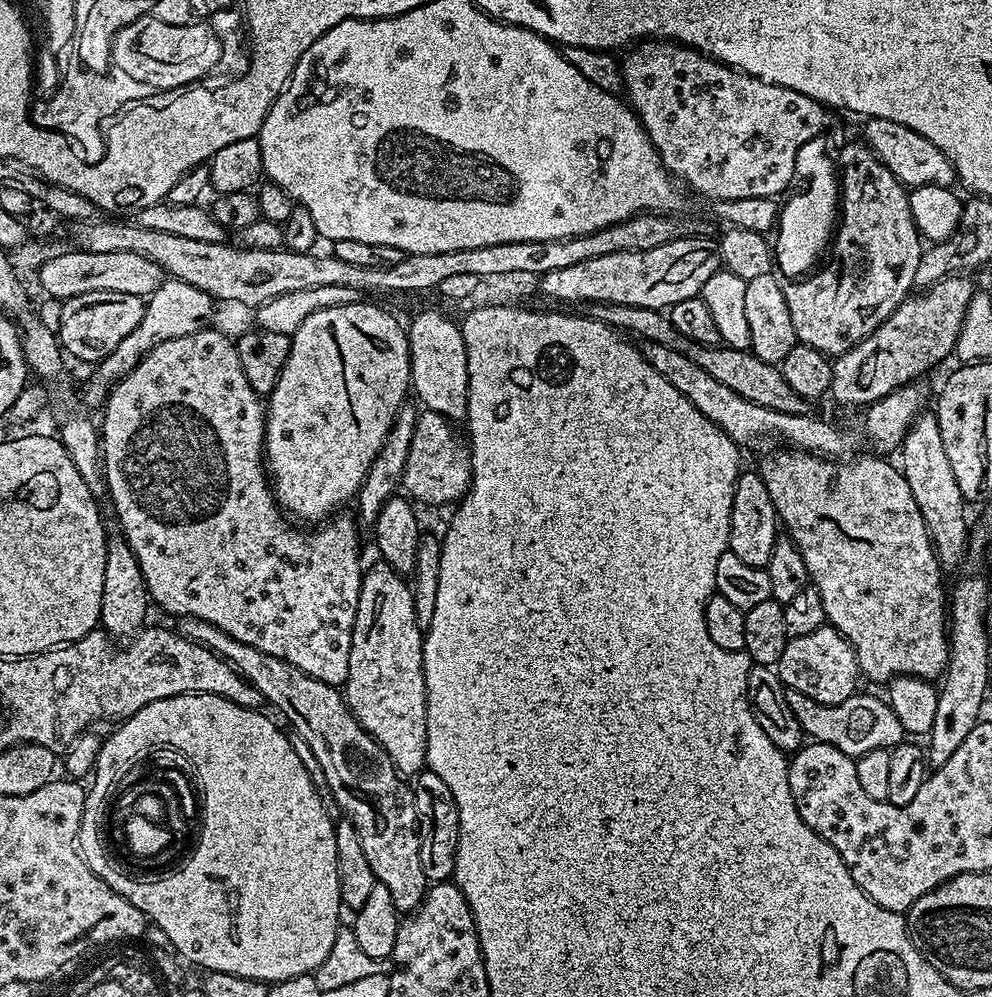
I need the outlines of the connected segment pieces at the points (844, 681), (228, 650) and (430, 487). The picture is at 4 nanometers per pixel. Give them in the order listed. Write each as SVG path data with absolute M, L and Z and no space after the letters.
M831 626L791 637L774 667L785 688L798 690L798 694L806 694L806 698L814 698L819 704L846 702L846 698L857 695L856 679L862 676L850 642Z
M184 618L179 624L180 635L206 646L228 661L264 695L269 705L272 703L288 719L287 727L293 733L296 731L295 735L314 750L314 758L318 758L326 773L326 782L330 782L330 790L341 813L358 830L358 838L362 838L362 851L370 861L370 870L374 870L378 883L390 890L397 912L413 912L430 887L430 881L422 874L416 793L409 781L396 771L386 750L382 750L348 709L341 689L298 670L298 666L282 658L274 658L274 654L266 654L254 646L246 646L246 642L238 642L238 638L230 638L230 634L218 630L218 626L210 622Z
M424 410L417 415L414 438L410 438L410 452L406 454L402 481L403 491L417 505L455 505L464 499L472 485L472 454L469 445L462 436L460 441L459 434L452 428L455 428L453 421L437 412Z

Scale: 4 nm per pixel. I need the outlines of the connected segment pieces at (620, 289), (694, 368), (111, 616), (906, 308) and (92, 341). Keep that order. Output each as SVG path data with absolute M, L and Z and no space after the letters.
M704 238L671 240L654 250L602 254L602 258L590 258L590 262L578 262L578 266L566 266L566 270L550 270L539 277L539 295L561 300L564 304L576 304L586 300L594 303L629 304L667 310L678 302L695 300L710 282L715 272L721 271L719 251Z
M644 342L639 345L640 353L678 390L692 403L710 422L717 424L722 431L741 450L753 448L760 454L768 454L781 447L780 440L785 440L785 445L791 446L802 452L815 452L825 458L840 458L844 452L844 432L836 424L828 420L819 420L814 414L799 416L798 414L779 413L778 410L767 409L766 406L756 405L744 397L740 397L730 387L712 378L706 370L695 362L690 362L685 353L678 353L670 346L664 346L659 342Z
M105 523L104 537L106 538L106 575L102 577L99 627L113 638L121 638L120 636L131 638L145 627L144 619L148 616L148 608L150 609L146 578L142 578L142 566L138 566L138 558L134 550L130 550L128 539L117 523Z
M953 274L945 280L939 280L927 290L917 291L909 295L907 300L890 314L890 318L873 330L862 342L858 342L842 355L832 360L832 387L831 399L836 399L840 404L861 404L867 406L875 400L880 400L886 394L890 394L895 388L901 388L903 384L911 384L923 372L934 367L939 360L944 360L956 351L956 339L962 330L963 319L966 318L967 307L974 293L974 286L964 274Z
M93 290L65 299L59 305L58 339L61 349L76 360L105 360L116 349L118 342L122 342L122 338L126 338L126 334L130 334L138 322L142 322L145 303L143 296L118 293L117 290Z

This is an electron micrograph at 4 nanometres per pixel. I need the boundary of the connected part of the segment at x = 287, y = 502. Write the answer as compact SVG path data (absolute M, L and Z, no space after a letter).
M339 304L318 310L298 326L298 330L291 335L292 346L290 358L286 360L286 366L274 386L271 396L266 400L266 419L264 422L264 459L267 471L270 473L270 483L274 489L276 503L280 505L285 513L297 516L295 519L316 520L312 522L323 522L333 515L344 503L355 501L362 482L368 473L370 462L382 450L382 442L386 434L390 434L392 423L396 421L398 410L410 396L410 381L412 371L410 370L410 358L408 357L408 338L405 329L384 308L376 304Z

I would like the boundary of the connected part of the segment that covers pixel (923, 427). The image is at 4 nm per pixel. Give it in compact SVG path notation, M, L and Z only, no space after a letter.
M935 415L917 416L900 443L899 456L899 467L906 482L910 482L910 491L914 494L914 502L918 502L918 510L922 510L922 518L926 522L926 530L932 539L932 548L936 551L941 569L958 567L960 559L965 559L966 556L970 523L964 517L966 501L962 490L958 490L950 458L946 458L946 446L942 446L942 434L938 430Z

